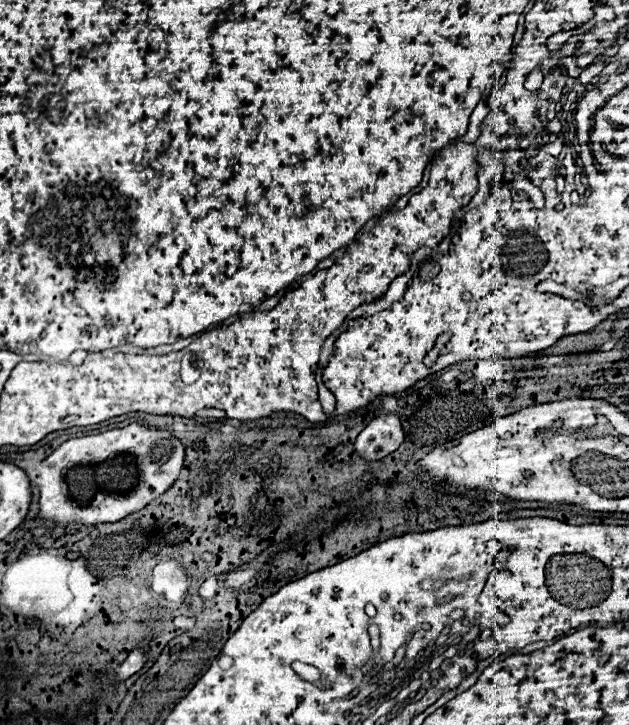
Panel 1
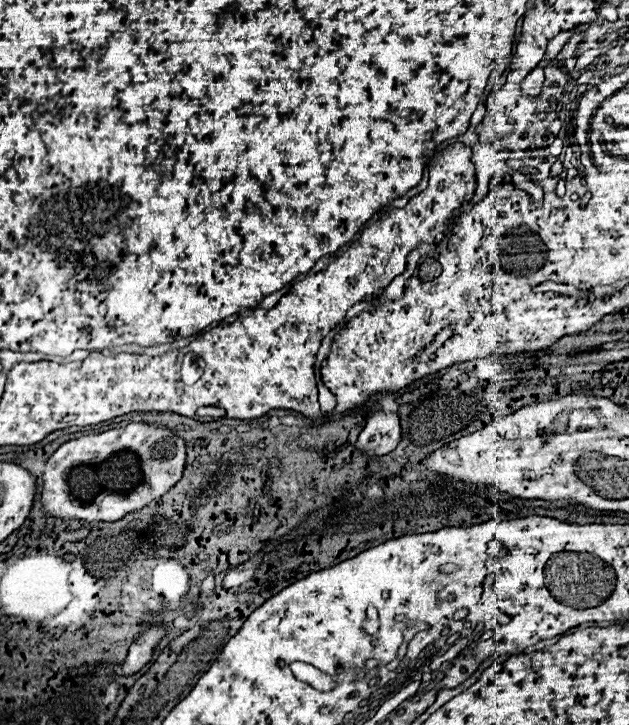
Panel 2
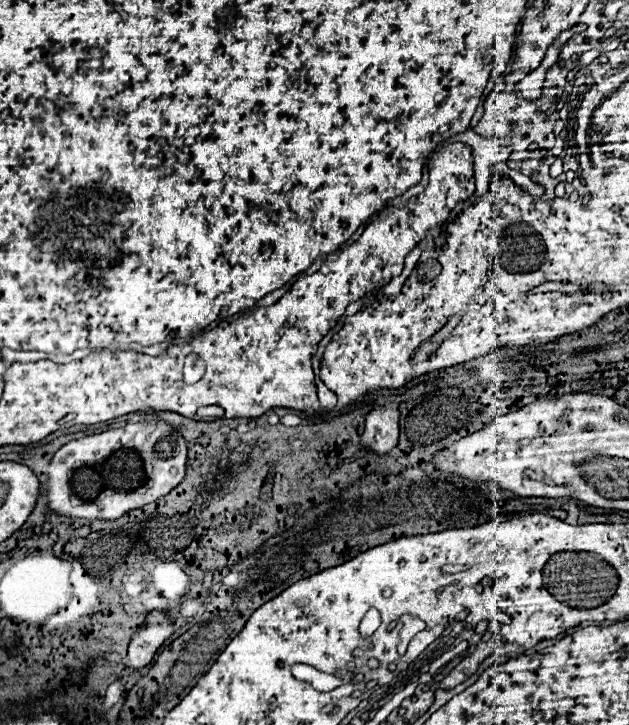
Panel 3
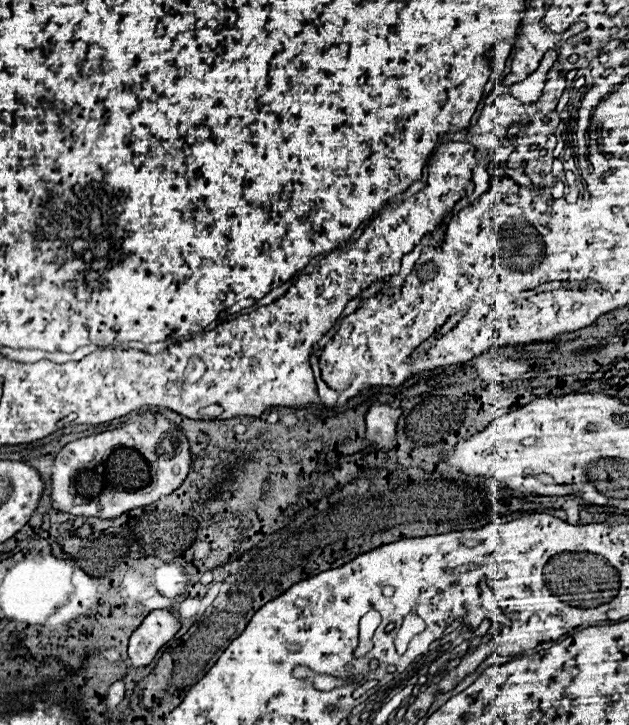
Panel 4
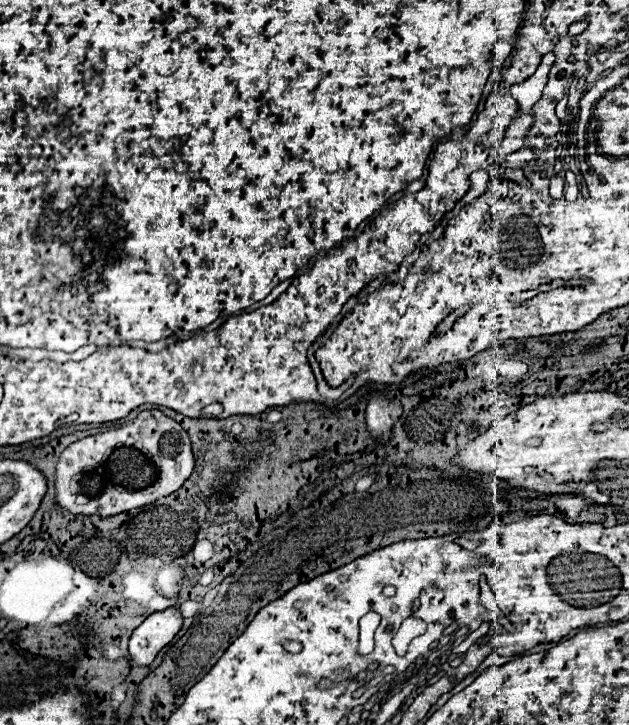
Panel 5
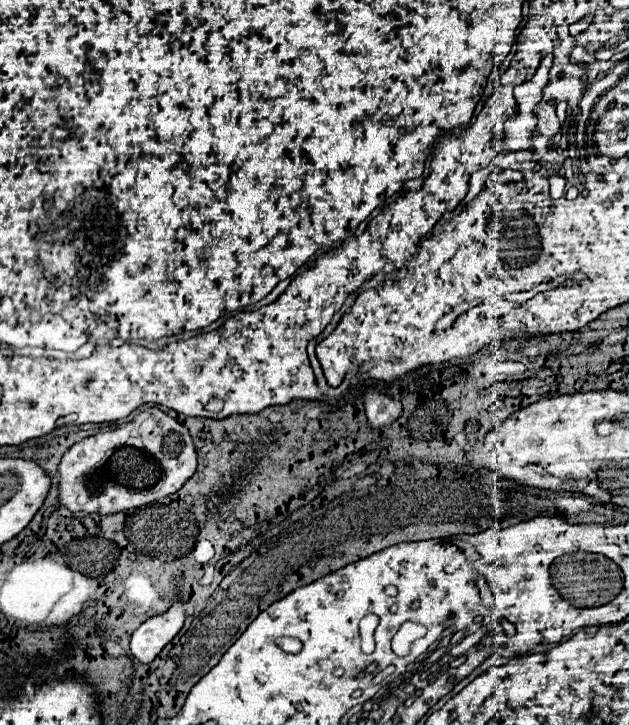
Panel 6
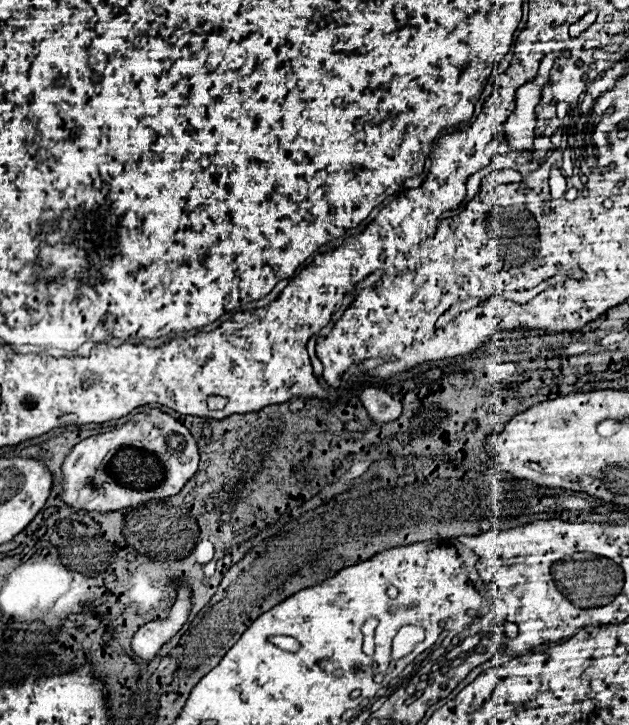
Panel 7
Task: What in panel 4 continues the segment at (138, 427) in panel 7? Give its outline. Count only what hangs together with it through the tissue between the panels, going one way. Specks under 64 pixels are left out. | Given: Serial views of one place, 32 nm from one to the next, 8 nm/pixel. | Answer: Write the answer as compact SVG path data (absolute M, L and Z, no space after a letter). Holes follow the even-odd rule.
M152 414L152 418L140 418L138 422L126 424L116 430L100 432L94 436L86 436L80 440L74 440L66 444L54 458L52 464L52 508L84 516L84 518L104 518L112 520L122 516L124 512L142 508L146 504L152 504L160 500L162 496L168 496L174 492L190 470L190 448L184 434L180 434L180 428L162 418L160 414Z

